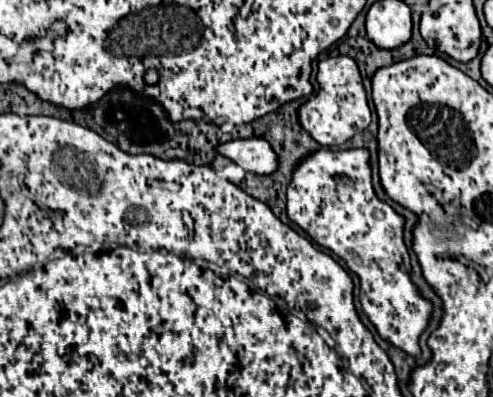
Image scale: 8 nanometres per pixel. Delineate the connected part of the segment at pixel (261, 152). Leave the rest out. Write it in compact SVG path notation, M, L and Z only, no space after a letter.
M262 137L236 139L218 147L218 153L236 161L244 171L270 175L278 169L278 155L272 145Z

